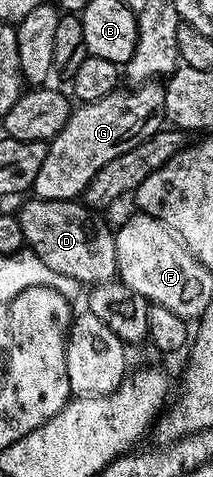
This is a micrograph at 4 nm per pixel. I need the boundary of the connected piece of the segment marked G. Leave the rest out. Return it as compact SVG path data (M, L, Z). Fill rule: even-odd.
M149 82L147 84L138 84L131 89L133 92L124 92L117 90L106 94L106 98L98 98L89 104L81 103L73 107L72 117L62 126L62 130L48 141L46 150L46 159L38 169L38 178L34 178L30 192L37 200L75 200L83 197L86 186L106 166L106 162L114 162L118 154L126 154L126 150L134 150L138 142L146 142L150 134L161 131L165 123L164 115L164 84L160 82Z

